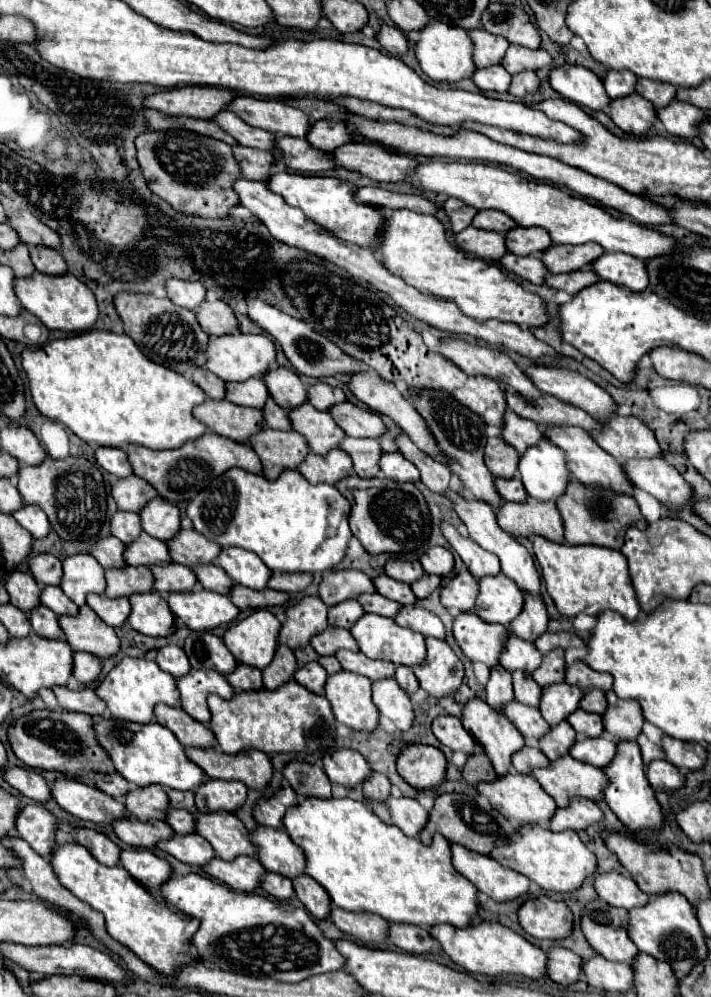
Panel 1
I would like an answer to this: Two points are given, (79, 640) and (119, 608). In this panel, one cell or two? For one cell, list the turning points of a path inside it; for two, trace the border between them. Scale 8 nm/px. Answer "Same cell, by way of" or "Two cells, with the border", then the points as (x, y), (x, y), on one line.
Two cells, with the border (86, 604), (89, 605), (89, 608), (93, 609), (93, 612), (97, 613), (97, 616), (100, 617), (100, 619), (104, 621), (106, 625), (115, 628)

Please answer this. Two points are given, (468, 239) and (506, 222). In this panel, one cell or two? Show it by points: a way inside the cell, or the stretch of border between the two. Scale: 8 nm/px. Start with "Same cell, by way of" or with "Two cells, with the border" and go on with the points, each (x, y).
Two cells, with the border (471, 226), (476, 227), (476, 229), (483, 229), (484, 231), (495, 231), (496, 233), (505, 234)

